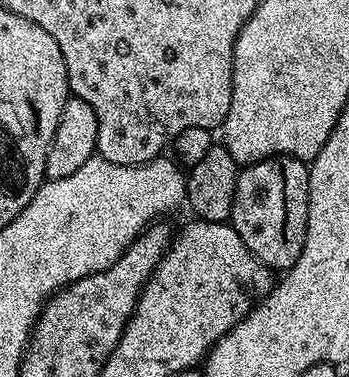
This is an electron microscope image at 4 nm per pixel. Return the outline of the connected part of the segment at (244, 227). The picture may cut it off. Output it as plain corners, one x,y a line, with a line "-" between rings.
267,157
265,161
256,161
253,165
245,165
236,174
236,190
234,191
234,207
230,224
234,231
246,243
246,247
269,270
287,271
302,255
302,247
306,243
306,227
308,226
308,165
296,157

